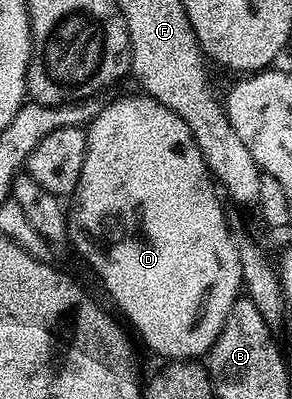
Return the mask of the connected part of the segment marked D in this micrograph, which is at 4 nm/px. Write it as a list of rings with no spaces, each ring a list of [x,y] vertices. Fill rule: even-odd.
[[[137,95],[122,96],[119,100],[112,101],[107,108],[106,105],[99,107],[97,116],[90,121],[85,129],[84,170],[80,170],[80,182],[72,197],[74,209],[69,209],[68,212],[68,240],[71,245],[74,243],[75,250],[94,267],[94,272],[102,279],[107,294],[114,299],[115,306],[126,315],[125,323],[131,329],[134,327],[142,335],[143,342],[156,355],[166,356],[162,358],[167,361],[202,358],[209,353],[210,347],[216,342],[216,338],[224,326],[224,318],[228,318],[228,310],[232,310],[232,306],[243,291],[236,236],[235,233],[230,233],[230,228],[226,225],[226,216],[222,213],[221,202],[218,201],[219,189],[192,138],[192,130],[188,130],[184,118],[180,118],[175,112],[168,110],[168,106],[164,106],[153,96]]]

